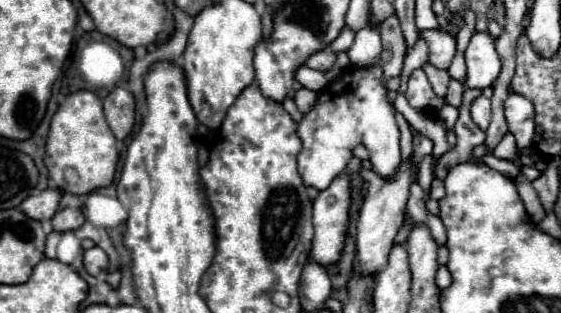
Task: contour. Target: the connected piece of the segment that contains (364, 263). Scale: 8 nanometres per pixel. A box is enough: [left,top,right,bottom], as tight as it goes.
[357,134,433,276]

